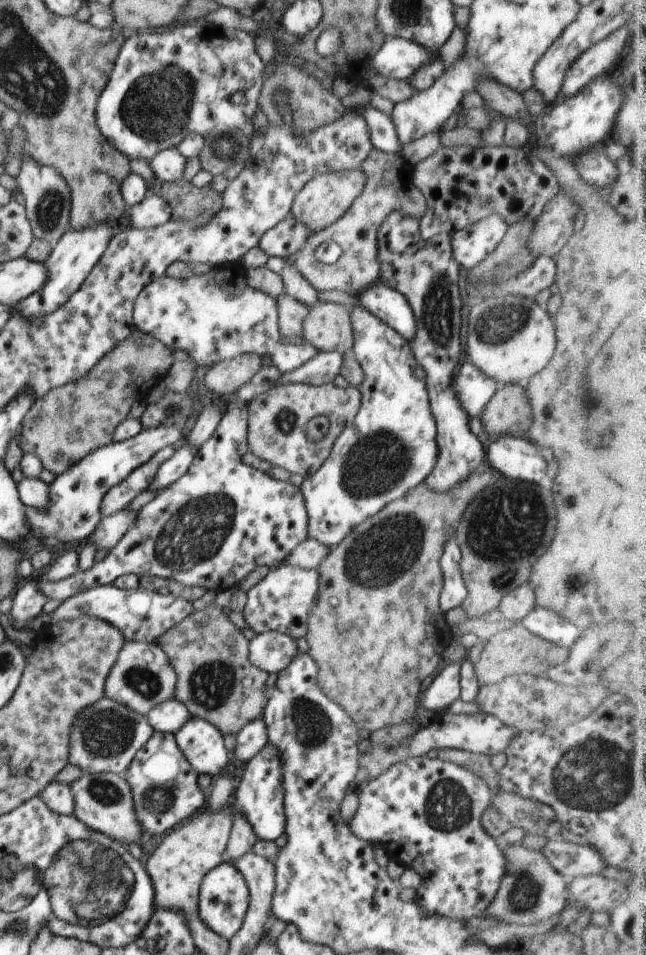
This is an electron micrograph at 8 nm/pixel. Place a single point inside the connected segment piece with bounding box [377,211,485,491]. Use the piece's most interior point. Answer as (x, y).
(424, 272)

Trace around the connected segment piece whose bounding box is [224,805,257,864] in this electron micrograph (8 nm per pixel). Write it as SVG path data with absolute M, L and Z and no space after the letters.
M233 805L230 808L231 812L234 814L233 825L224 856L224 862L230 864L232 864L233 861L237 861L245 854L252 852L253 846L257 841L257 836L251 829L250 823L246 822L246 819L240 813L232 809Z

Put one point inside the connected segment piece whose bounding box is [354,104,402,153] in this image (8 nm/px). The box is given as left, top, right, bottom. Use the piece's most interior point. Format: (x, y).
(382, 132)

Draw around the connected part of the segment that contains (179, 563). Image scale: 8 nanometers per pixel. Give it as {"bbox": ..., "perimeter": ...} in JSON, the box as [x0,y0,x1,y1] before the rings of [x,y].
{"bbox":[37,397,309,601],"perimeter":[[[238,397],[230,398],[216,430],[201,444],[188,470],[138,511],[133,528],[109,550],[103,561],[94,563],[86,572],[79,570],[65,579],[39,580],[37,587],[47,600],[54,598],[63,601],[93,586],[113,584],[118,577],[127,574],[135,574],[140,578],[162,577],[189,587],[202,587],[219,593],[227,588],[237,588],[240,580],[258,566],[266,566],[272,570],[284,564],[296,546],[308,538],[309,522],[305,498],[301,487],[294,486],[289,481],[273,479],[268,473],[244,464],[243,456],[249,450],[247,406],[248,402]]]}

